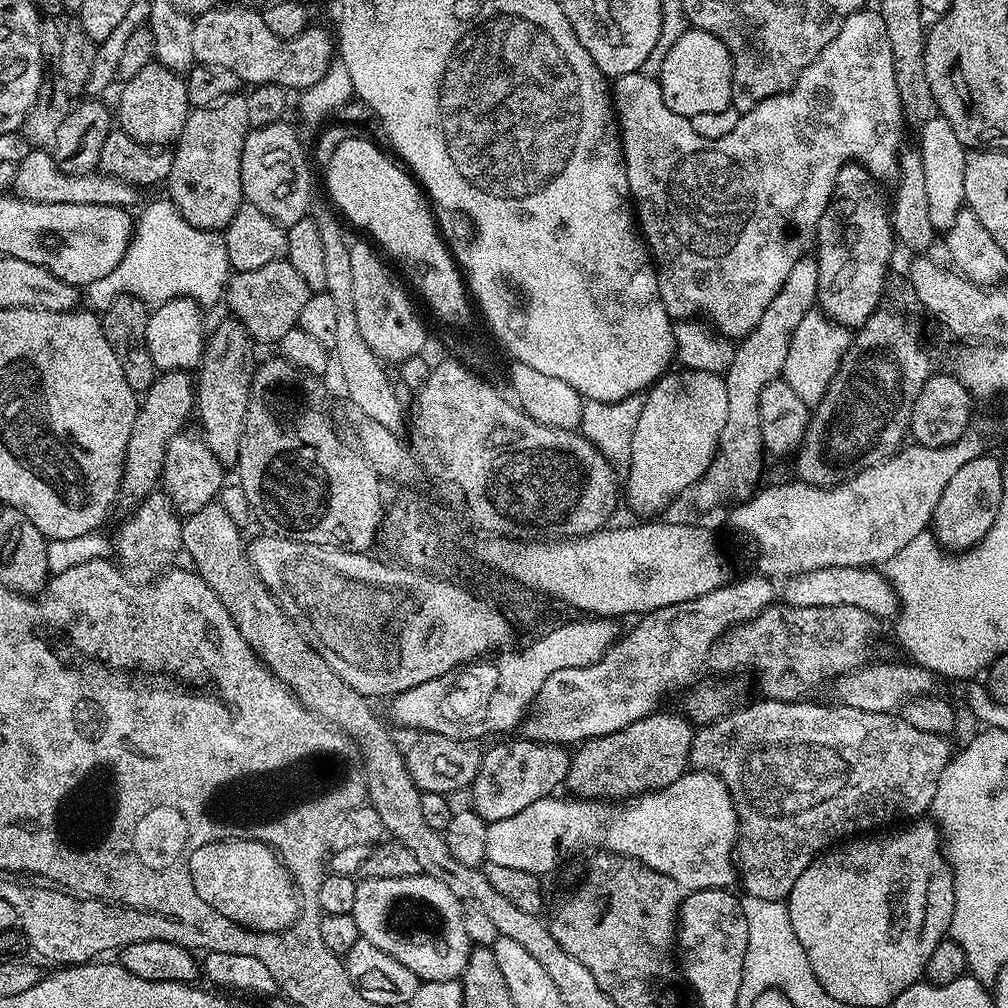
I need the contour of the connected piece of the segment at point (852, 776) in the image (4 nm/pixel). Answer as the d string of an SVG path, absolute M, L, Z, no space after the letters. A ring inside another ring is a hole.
M757 701L749 708L729 711L713 724L697 727L690 750L691 767L714 773L730 790L736 804L740 830L734 860L739 868L739 887L744 887L751 899L787 901L802 870L821 852L865 830L891 825L891 820L923 817L931 809L938 778L942 778L950 759L943 735L914 730L903 715L890 712L863 712L845 704L827 708L824 704L808 704L812 702Z

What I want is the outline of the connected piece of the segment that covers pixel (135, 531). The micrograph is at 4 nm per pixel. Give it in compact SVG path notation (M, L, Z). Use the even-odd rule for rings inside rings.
M155 490L142 503L136 506L127 516L116 540L116 554L120 556L123 569L140 582L151 581L154 577L167 571L181 553L182 540L181 517L173 507L167 494Z

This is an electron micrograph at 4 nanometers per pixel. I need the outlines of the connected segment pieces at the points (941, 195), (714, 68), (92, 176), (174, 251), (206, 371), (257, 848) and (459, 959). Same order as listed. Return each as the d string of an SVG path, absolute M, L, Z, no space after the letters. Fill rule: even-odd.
M934 114L918 129L918 136L920 136L918 151L926 178L930 223L936 228L937 233L943 234L950 226L954 226L954 218L958 218L960 209L965 207L968 152L962 146L962 142L958 142L950 122L946 122L946 118L939 114Z
M689 27L678 39L678 42L675 42L662 61L658 79L666 106L670 106L670 110L679 116L691 118L694 114L726 110L732 103L732 59L730 58L730 50L726 50L726 46L717 36L701 28Z
M30 150L26 158L16 165L14 192L22 200L30 203L74 203L95 206L118 206L131 209L138 196L138 190L133 184L122 182L118 178L108 176L102 171L87 172L81 176L71 176L57 168L52 162L51 151Z
M167 198L146 205L144 213L135 217L126 257L127 268L128 284L118 288L119 295L137 296L149 306L189 296L201 309L209 310L225 299L230 279L223 235L219 231L207 232L205 228L190 226Z
M227 318L216 329L211 329L204 346L204 359L200 361L196 380L195 415L200 415L202 439L208 449L225 466L234 466L240 461L242 426L246 418L248 393L252 386L252 372L248 368L248 355L254 341L242 322Z
M247 836L240 839L229 838L200 846L190 858L191 881L198 896L207 905L214 907L220 914L238 922L246 929L255 932L280 932L289 928L299 916L302 902L299 889L295 885L295 877L288 871L287 865L280 860L269 843L251 840Z
M425 876L400 877L400 878L378 878L377 880L361 879L356 885L358 895L354 897L354 910L352 917L354 922L358 922L358 930L361 937L365 938L372 946L382 950L383 953L388 954L390 958L397 959L402 965L406 966L408 970L414 970L414 974L421 982L426 980L454 980L463 977L464 967L468 961L468 955L472 953L473 943L470 937L466 934L466 922L464 921L464 904L450 892L449 887L442 885L437 879Z

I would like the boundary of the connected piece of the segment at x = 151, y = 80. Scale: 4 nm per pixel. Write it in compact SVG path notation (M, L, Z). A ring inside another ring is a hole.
M153 62L142 66L134 78L123 81L122 87L116 108L114 104L119 131L149 146L168 146L180 137L190 111L186 79L181 73Z

